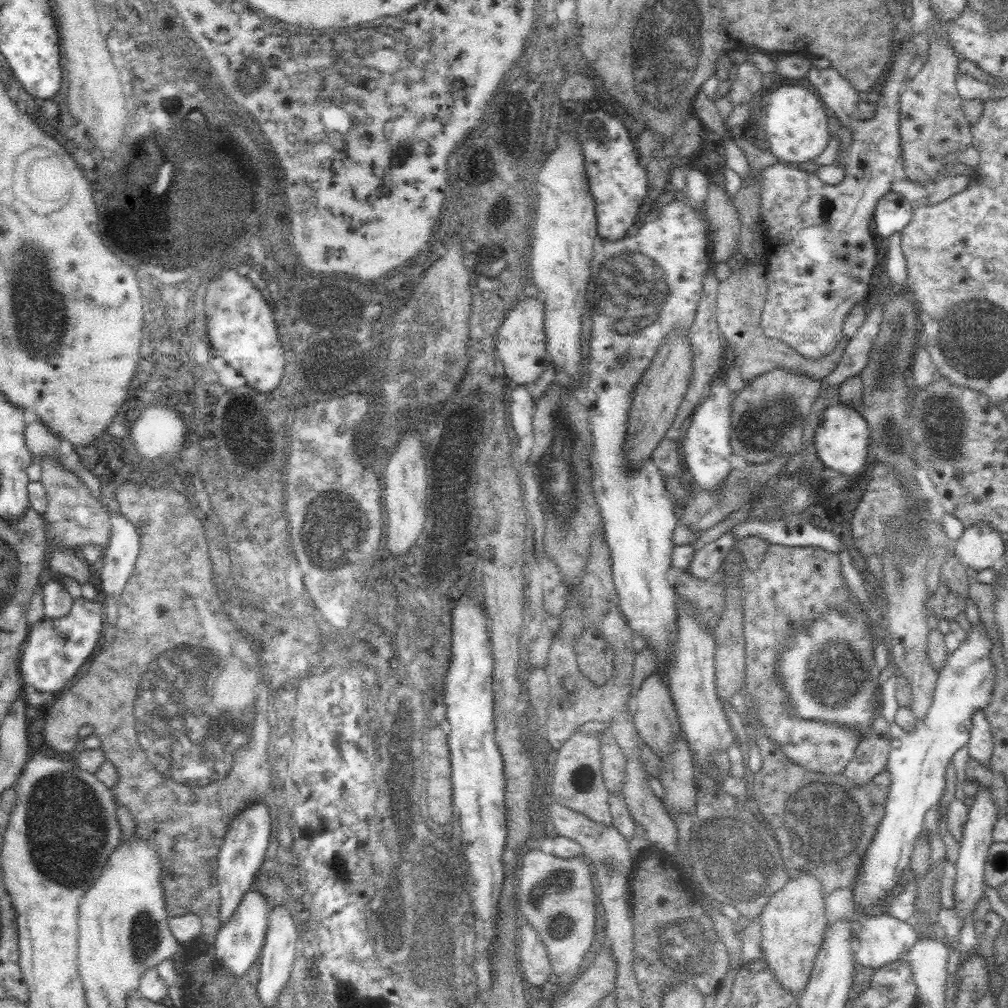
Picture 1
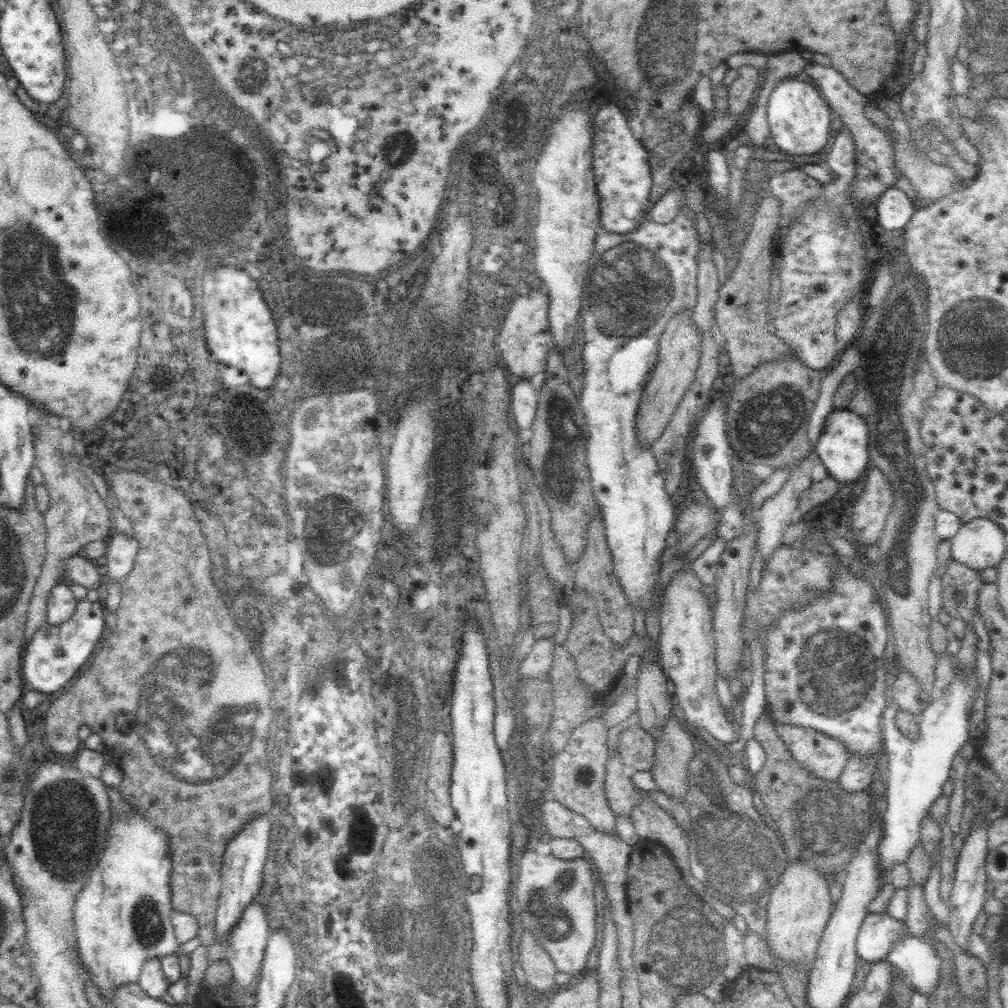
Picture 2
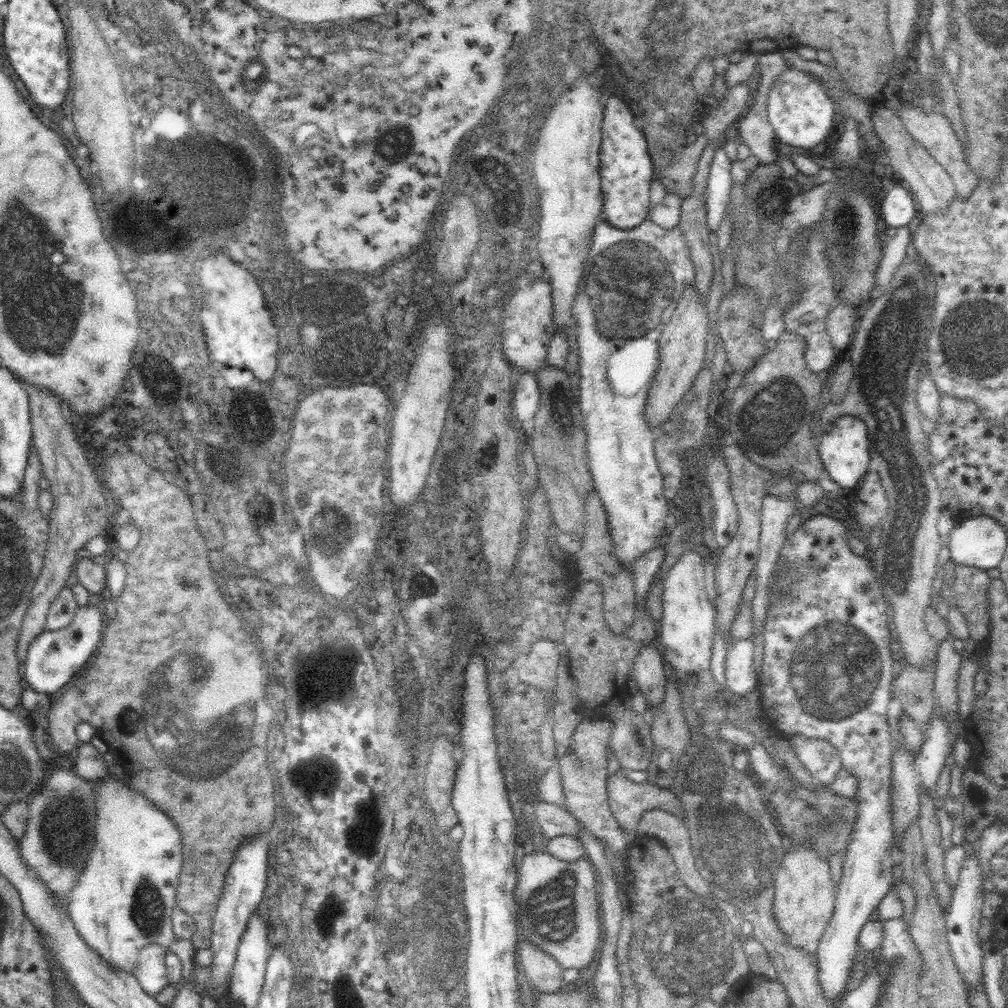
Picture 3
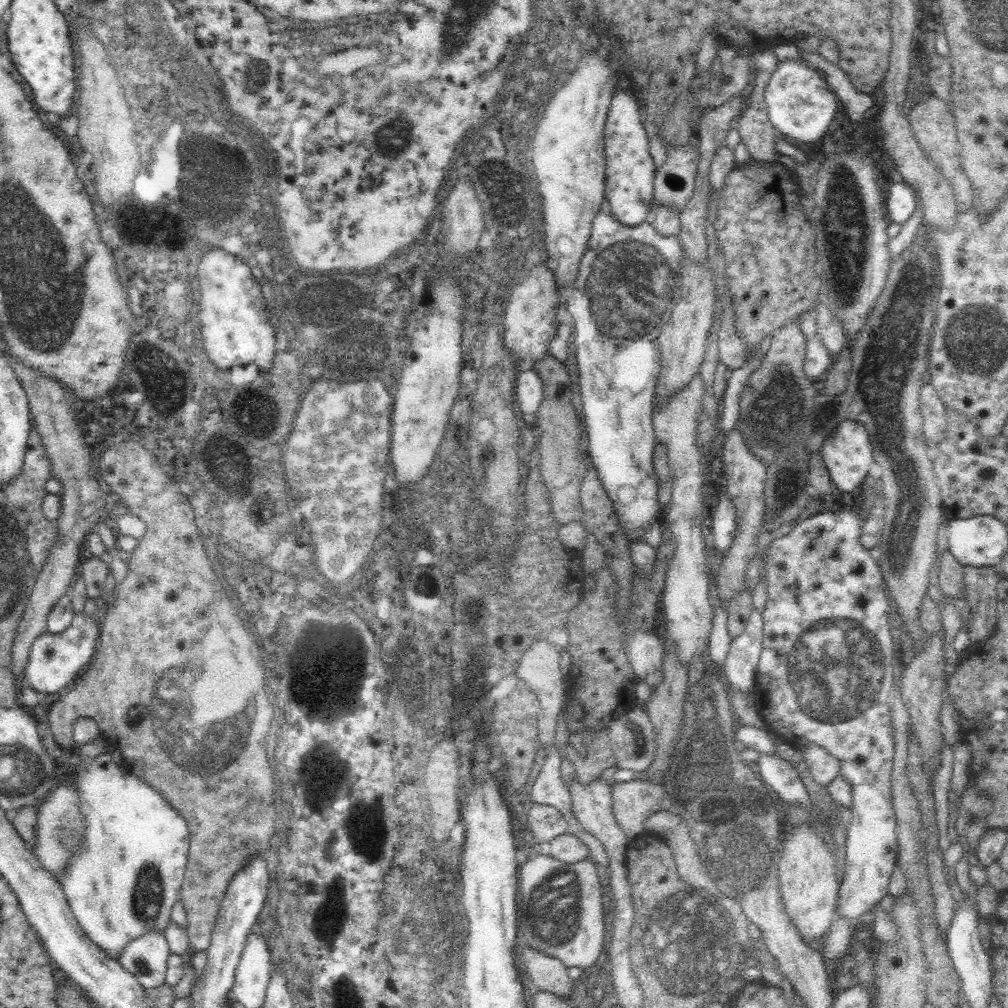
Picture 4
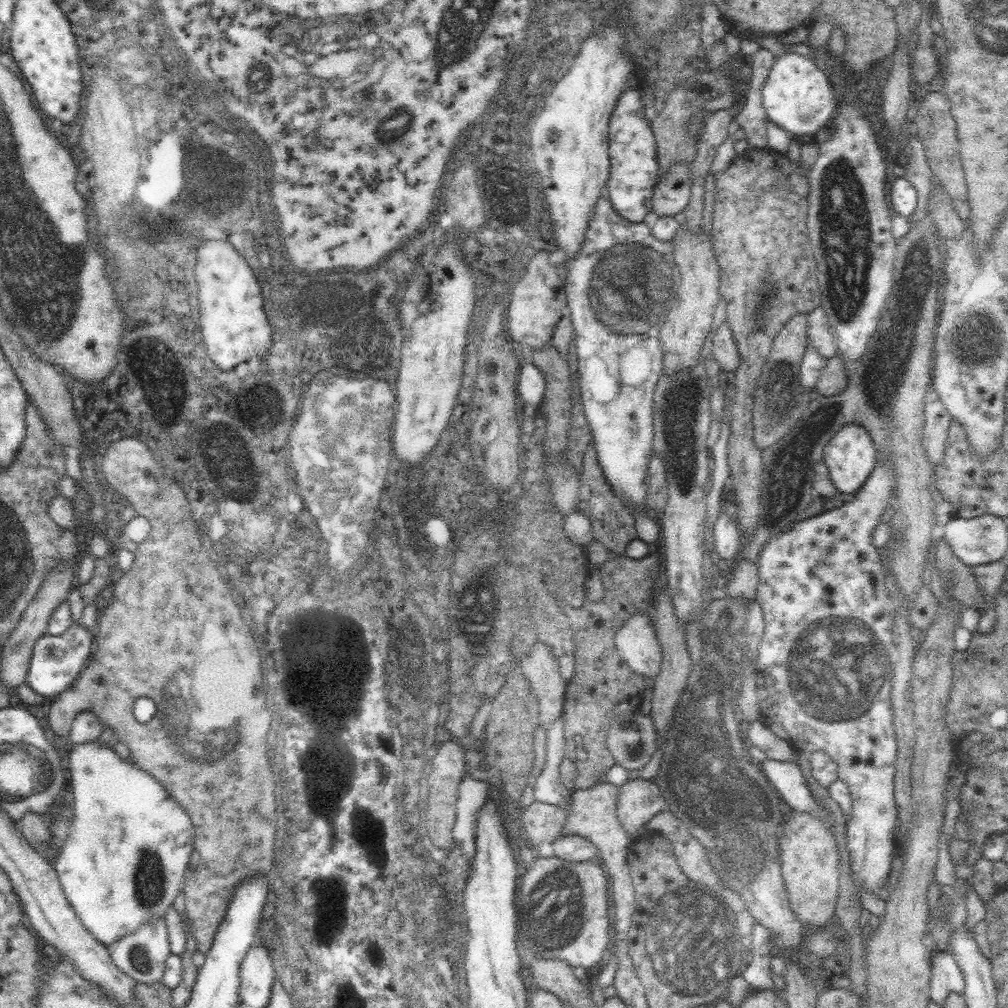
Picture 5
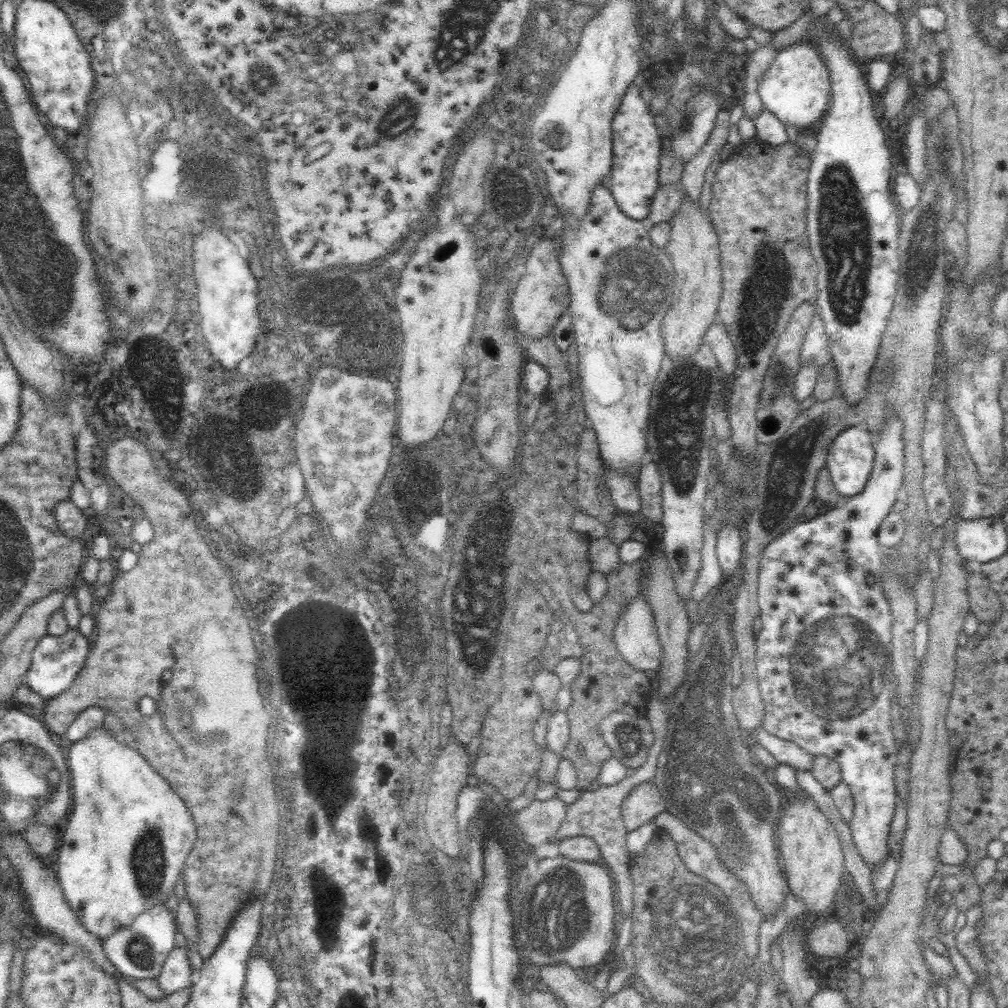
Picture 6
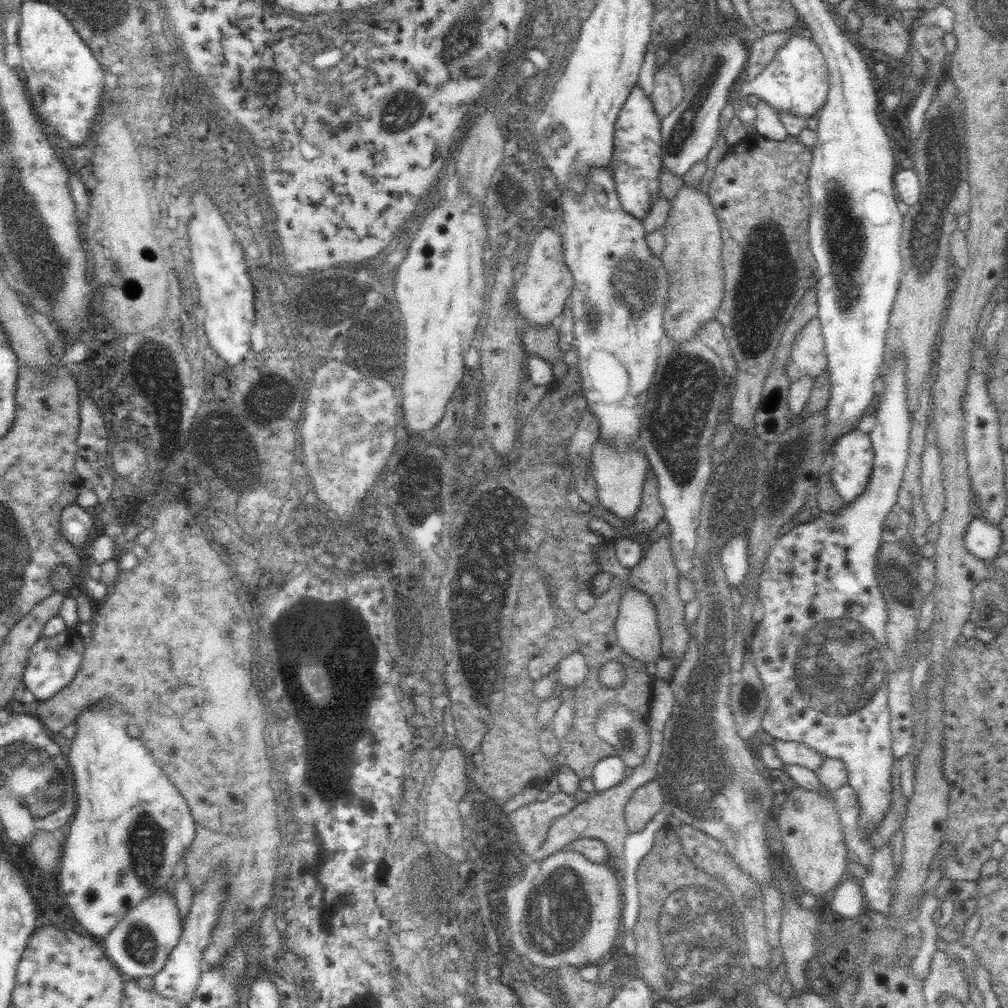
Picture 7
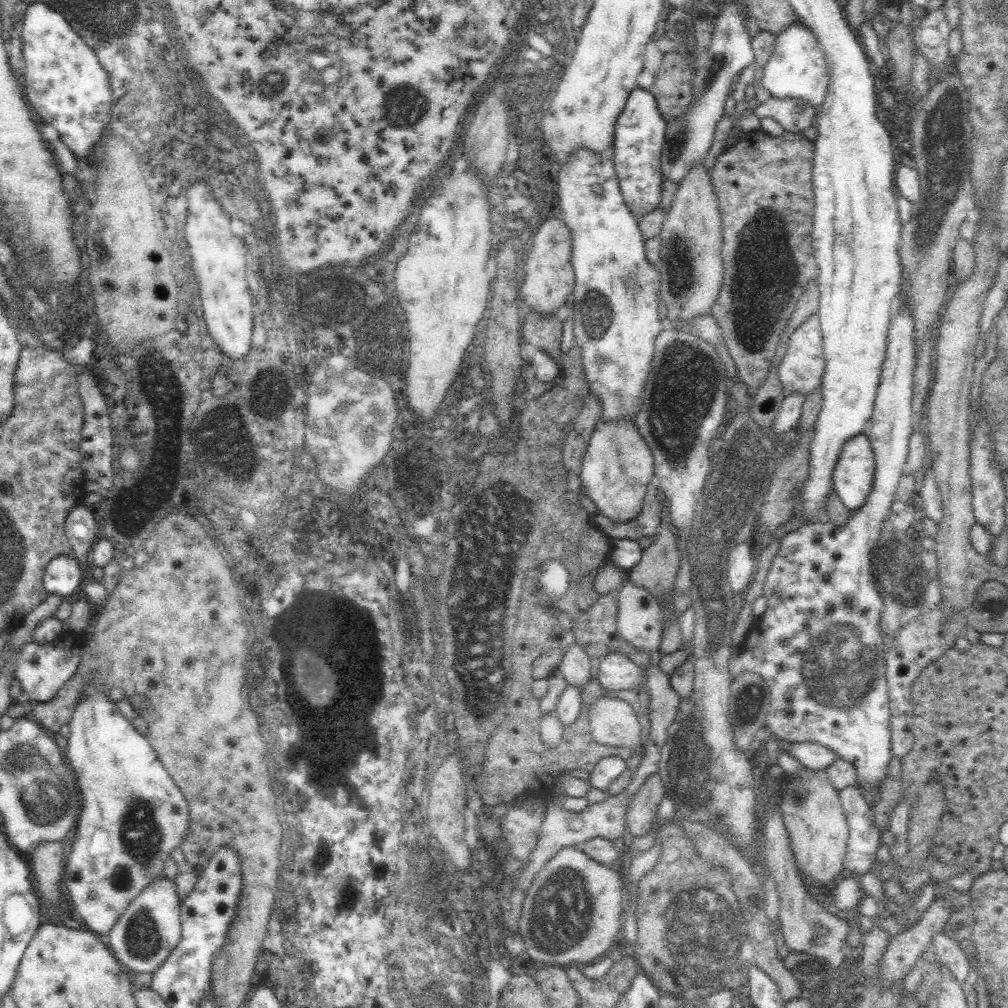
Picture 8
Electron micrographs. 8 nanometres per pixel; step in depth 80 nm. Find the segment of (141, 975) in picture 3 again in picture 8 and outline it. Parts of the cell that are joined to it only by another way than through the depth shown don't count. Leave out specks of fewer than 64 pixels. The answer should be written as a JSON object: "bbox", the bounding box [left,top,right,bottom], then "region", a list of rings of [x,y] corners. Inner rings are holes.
{"bbox":[108,874,181,972],"region":[[[161,874],[149,884],[122,913],[108,935],[108,945],[114,956],[128,970],[156,972],[181,939],[181,900],[175,881]]]}

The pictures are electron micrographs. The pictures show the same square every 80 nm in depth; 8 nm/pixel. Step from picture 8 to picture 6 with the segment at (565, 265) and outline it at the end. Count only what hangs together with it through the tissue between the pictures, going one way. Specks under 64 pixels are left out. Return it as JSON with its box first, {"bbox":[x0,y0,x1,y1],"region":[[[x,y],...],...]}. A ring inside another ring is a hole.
{"bbox":[510,238,569,340],"region":[[[542,238],[524,262],[526,274],[516,277],[515,291],[510,303],[519,338],[534,340],[552,335],[557,320],[569,308],[569,284],[559,263],[558,250],[559,248],[554,247],[552,239]]]}

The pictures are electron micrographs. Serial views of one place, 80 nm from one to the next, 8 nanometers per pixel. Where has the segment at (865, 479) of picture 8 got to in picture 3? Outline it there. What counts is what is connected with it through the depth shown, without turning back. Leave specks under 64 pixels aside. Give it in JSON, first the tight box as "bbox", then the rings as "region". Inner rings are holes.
{"bbox":[818,415,872,488],"region":[[[852,415],[839,416],[834,426],[819,436],[818,443],[819,457],[831,479],[841,487],[857,488],[872,463],[866,423]]]}

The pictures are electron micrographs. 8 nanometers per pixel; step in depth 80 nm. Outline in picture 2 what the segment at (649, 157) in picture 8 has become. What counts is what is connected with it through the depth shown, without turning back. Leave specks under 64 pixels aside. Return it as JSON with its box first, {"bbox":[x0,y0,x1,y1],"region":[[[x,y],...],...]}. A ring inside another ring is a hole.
{"bbox":[593,106,652,234],"region":[[[602,106],[593,124],[593,175],[598,189],[601,226],[606,232],[630,234],[648,217],[651,208],[648,199],[652,192],[652,173],[648,152],[641,139],[635,138],[627,124],[624,112],[614,106]]]}

